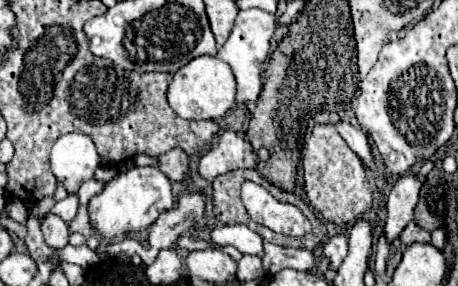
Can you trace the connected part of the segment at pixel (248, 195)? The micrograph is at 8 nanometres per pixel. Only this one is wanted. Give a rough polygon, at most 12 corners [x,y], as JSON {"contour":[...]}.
{"contour":[[244,182],[250,218],[286,236],[310,232],[296,206],[274,200],[262,186]]}

